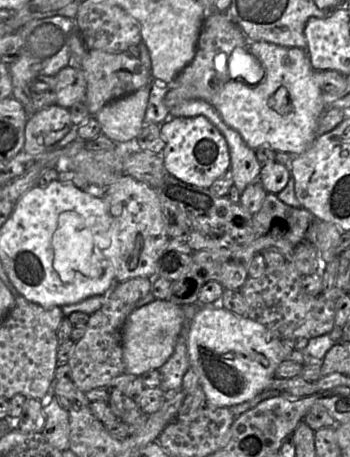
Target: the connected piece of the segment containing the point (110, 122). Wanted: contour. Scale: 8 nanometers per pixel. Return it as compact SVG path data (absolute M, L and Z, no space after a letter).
M149 87L116 99L95 115L102 134L117 144L133 144L144 126Z

